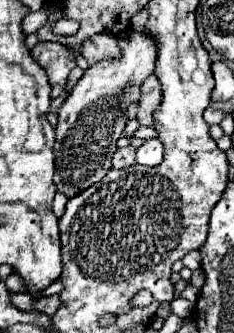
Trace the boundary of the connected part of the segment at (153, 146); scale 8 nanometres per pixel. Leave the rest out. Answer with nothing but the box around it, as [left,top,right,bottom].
[136,138,164,166]

